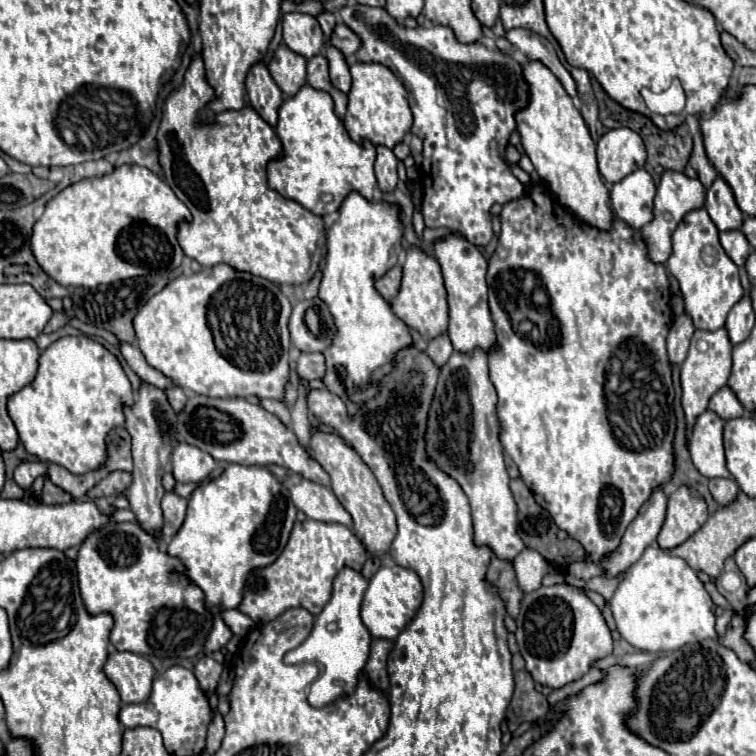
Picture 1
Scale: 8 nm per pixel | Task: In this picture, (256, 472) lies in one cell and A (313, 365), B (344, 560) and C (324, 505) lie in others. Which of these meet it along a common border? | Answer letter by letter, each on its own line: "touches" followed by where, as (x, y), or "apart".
A: apart
B: touches (266, 566)
C: touches (289, 494)

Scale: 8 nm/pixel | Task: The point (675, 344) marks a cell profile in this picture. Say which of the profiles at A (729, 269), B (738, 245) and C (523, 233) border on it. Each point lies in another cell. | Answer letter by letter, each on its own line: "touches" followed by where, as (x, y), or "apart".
A: touches (690, 319)
B: apart
C: touches (665, 343)

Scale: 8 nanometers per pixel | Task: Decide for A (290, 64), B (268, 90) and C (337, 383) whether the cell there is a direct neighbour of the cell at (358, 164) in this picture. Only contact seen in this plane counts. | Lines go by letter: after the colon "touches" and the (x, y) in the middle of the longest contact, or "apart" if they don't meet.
A: touches (297, 90)
B: touches (277, 112)
C: touches (348, 195)

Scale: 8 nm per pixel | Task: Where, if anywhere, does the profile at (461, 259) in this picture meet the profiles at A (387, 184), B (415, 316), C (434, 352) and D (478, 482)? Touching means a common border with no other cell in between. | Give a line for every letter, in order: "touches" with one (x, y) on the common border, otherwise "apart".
A: apart
B: touches (445, 290)
C: touches (450, 341)
D: touches (471, 352)

